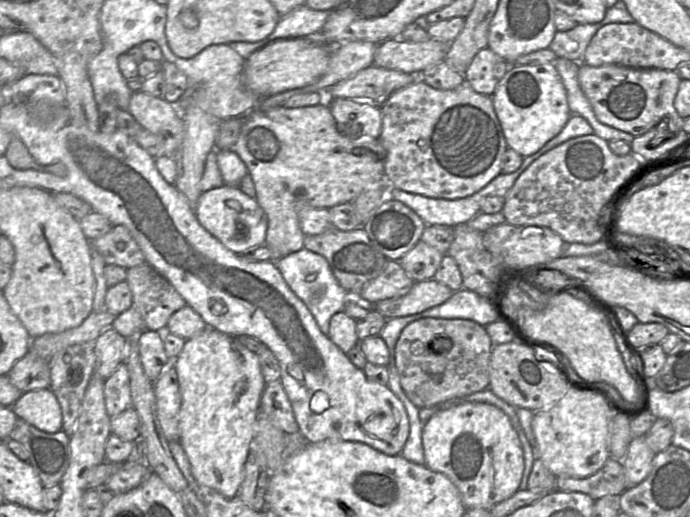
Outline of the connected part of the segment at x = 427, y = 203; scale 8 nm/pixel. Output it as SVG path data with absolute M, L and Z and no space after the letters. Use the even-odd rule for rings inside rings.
M390 187L387 199L402 202L412 209L426 225L446 225L454 227L461 223L467 223L480 213L479 200L470 200L478 192L459 200L447 200L431 198L420 194L406 192Z

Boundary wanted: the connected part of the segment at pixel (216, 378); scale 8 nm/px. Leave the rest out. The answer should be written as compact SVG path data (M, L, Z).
M206 327L185 341L172 365L177 373L182 398L178 415L179 442L189 460L193 477L200 487L210 488L225 498L238 496L245 462L255 436L257 409L266 386L258 355L241 344L237 337Z

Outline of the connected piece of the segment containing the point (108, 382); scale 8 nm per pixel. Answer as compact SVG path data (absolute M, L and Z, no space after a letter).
M125 362L119 364L104 382L105 407L110 417L132 408L130 377Z

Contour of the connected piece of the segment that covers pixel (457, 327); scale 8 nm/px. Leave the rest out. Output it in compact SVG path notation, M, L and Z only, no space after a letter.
M421 318L407 324L395 344L400 385L418 409L489 388L493 343L484 326L472 320Z

